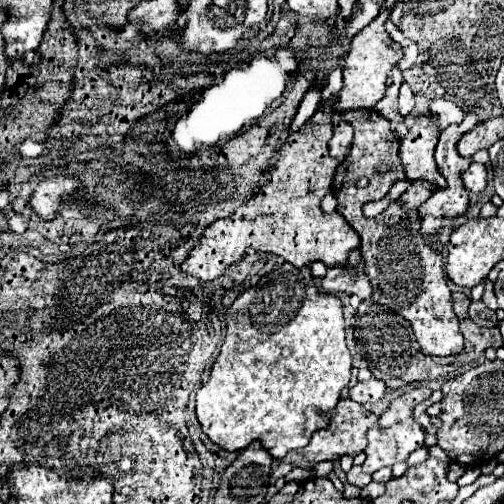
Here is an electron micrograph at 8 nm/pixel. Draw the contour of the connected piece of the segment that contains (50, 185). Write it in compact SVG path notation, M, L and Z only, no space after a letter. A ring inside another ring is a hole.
M71 176L47 178L31 194L31 206L43 220L51 220L55 216L57 206L63 200L67 200L67 194L71 194L77 186L79 186L79 180Z

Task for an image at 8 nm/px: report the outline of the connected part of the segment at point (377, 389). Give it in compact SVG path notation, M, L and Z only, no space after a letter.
M369 378L367 382L357 382L351 390L349 390L349 398L353 398L359 404L367 404L367 402L377 402L383 394L385 394L385 384L377 378Z

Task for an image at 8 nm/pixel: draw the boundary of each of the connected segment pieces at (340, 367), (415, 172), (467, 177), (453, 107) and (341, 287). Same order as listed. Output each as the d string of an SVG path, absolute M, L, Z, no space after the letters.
M285 262L283 266L277 266L271 272L267 272L255 286L251 286L243 294L239 294L235 298L235 302L231 304L231 308L227 310L225 320L227 320L225 342L223 342L221 352L219 352L215 364L213 364L209 382L203 384L199 388L199 392L197 392L197 420L199 420L201 428L203 428L203 432L209 436L209 440L213 440L215 444L219 444L221 448L231 450L231 452L247 448L253 440L259 440L271 452L273 458L283 458L287 452L303 448L305 444L309 444L315 430L327 426L327 420L321 416L321 412L327 412L337 404L337 400L341 396L341 390L351 380L351 354L349 354L347 344L345 344L345 322L343 322L343 304L341 304L341 300L337 296L321 294L317 290L309 266L295 268L293 264Z
M433 114L417 116L415 124L409 128L407 136L401 138L399 146L399 158L403 162L409 180L425 178L433 182L437 188L445 186L445 178L439 174L433 158L437 140L439 140L437 118L433 118Z
M471 164L463 174L461 174L465 186L471 190L471 192L481 192L485 190L487 186L487 170L483 164Z
M445 98L433 100L431 106L429 106L429 110L431 110L433 114L437 114L437 118L439 118L439 128L441 128L441 130L447 128L449 124L459 124L459 122L463 120L463 116L465 116L463 110L461 110L455 102L445 100Z
M353 250L349 254L347 264L329 268L321 286L325 292L331 292L331 294L343 292L343 294L355 294L361 300L369 300L371 298L371 282L363 274L363 262L361 262L359 250Z

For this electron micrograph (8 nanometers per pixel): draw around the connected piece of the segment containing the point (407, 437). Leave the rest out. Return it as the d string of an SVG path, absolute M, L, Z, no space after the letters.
M419 386L419 388L413 388L413 390L407 390L403 392L397 400L391 402L391 406L381 414L379 422L367 430L367 448L365 448L365 454L367 454L367 460L363 462L363 470L367 474L373 474L375 470L383 468L383 466L393 466L395 462L401 462L401 460L407 460L411 452L415 452L417 448L423 446L423 430L421 426L413 420L413 408L427 400L431 396L431 388L425 388L425 386Z

